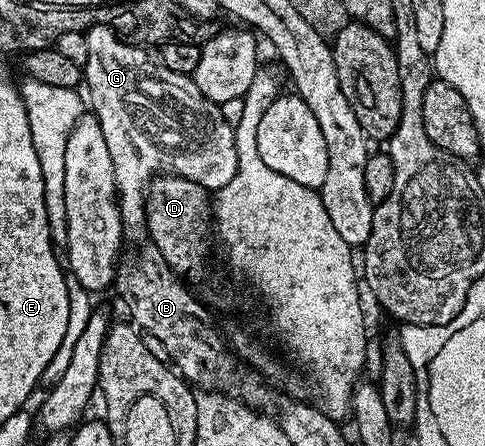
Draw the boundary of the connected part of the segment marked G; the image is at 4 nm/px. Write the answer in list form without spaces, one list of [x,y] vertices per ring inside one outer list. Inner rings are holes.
[[[95,26],[85,32],[86,41],[88,42],[88,58],[84,65],[84,88],[90,91],[90,100],[88,96],[88,104],[92,107],[92,115],[100,122],[100,130],[104,134],[104,142],[108,142],[108,154],[112,154],[112,166],[114,167],[114,186],[118,193],[118,209],[120,210],[120,218],[122,219],[122,235],[127,241],[138,240],[142,242],[147,239],[146,231],[146,190],[150,186],[153,178],[159,174],[168,174],[183,176],[191,179],[192,182],[199,183],[200,186],[207,190],[217,190],[228,186],[228,182],[232,182],[232,178],[236,174],[236,166],[238,165],[236,138],[234,137],[235,125],[226,121],[226,116],[221,107],[213,104],[211,100],[196,86],[196,82],[191,77],[184,74],[176,74],[176,70],[168,70],[168,66],[162,64],[161,59],[157,55],[154,56],[153,51],[147,50],[145,47],[128,44],[117,36],[108,26]]]

